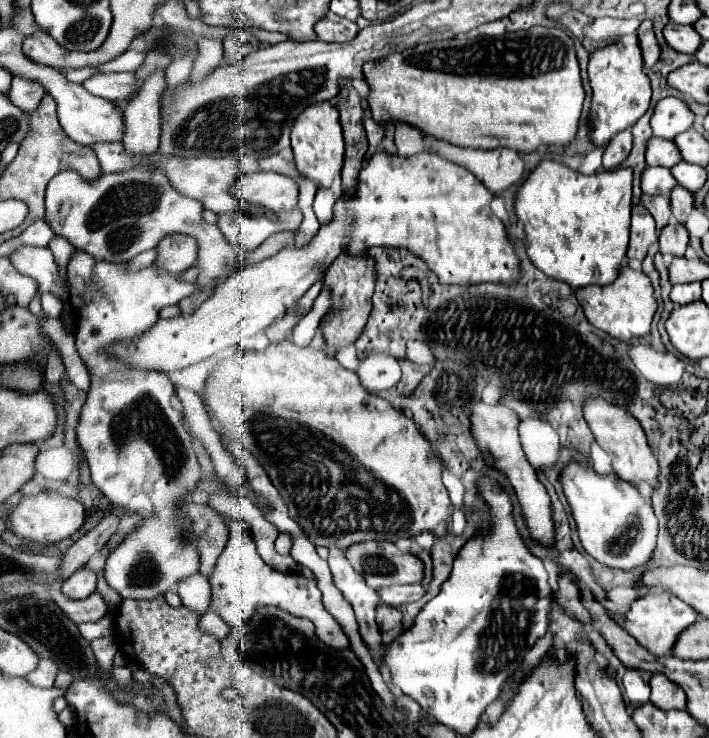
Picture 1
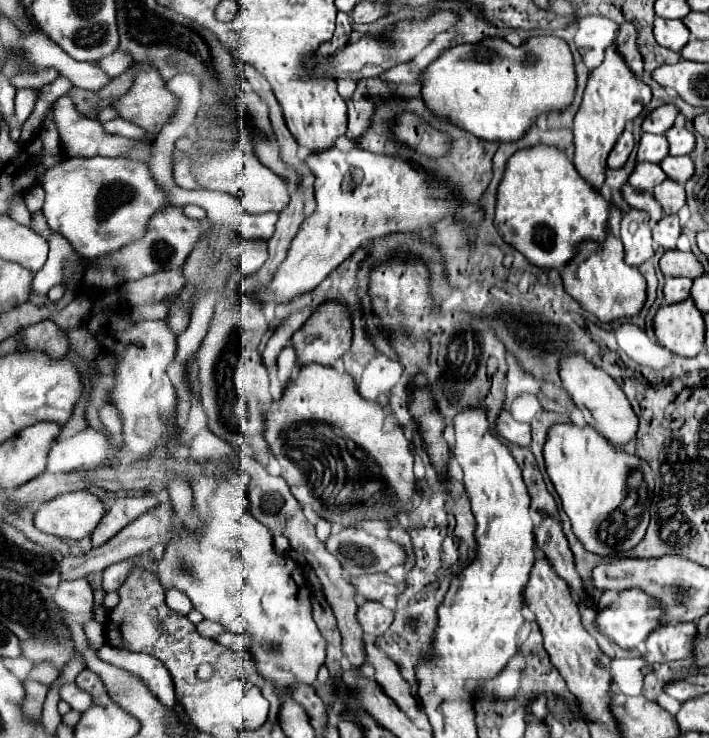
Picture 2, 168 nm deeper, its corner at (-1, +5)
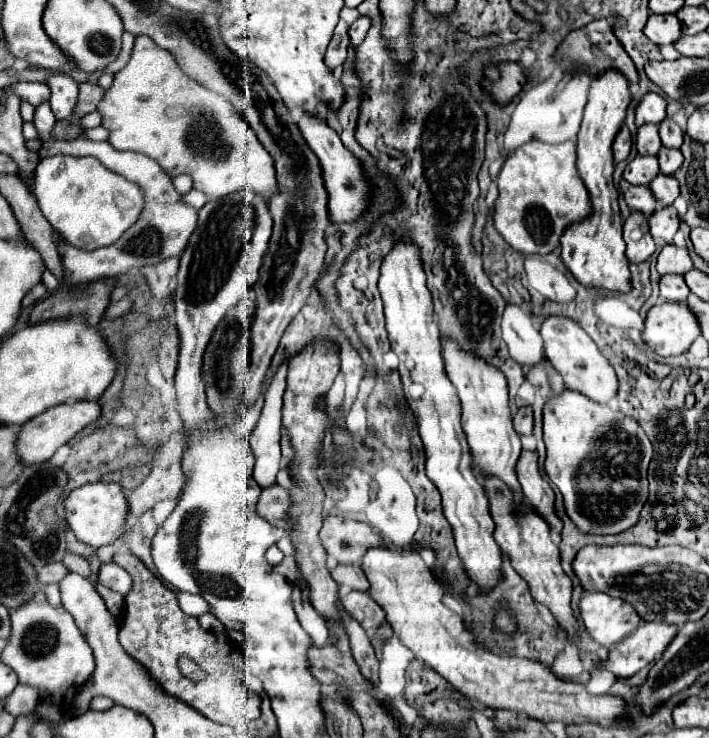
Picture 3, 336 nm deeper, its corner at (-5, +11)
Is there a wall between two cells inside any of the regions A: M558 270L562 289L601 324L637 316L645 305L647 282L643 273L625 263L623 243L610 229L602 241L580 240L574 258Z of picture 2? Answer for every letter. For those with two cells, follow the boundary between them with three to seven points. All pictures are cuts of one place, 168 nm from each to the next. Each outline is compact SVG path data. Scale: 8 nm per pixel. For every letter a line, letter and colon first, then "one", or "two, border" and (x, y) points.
A: one

